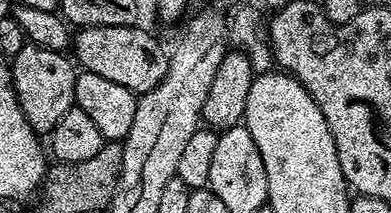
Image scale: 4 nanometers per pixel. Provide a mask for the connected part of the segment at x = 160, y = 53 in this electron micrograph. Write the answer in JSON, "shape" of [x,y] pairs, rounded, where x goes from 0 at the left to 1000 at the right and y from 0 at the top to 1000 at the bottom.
{"shape":[[[338,113],[205,136],[182,188],[184,258],[215,333],[256,347],[281,385],[304,385],[304,404],[325,404],[325,423],[353,441],[396,423],[427,347],[435,249],[376,136],[361,127]]]}

